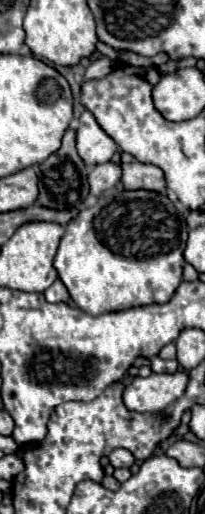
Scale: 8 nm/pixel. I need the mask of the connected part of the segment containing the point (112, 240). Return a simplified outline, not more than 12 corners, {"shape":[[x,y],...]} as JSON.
{"shape":[[116,188],[54,258],[90,316],[166,304],[188,226],[166,194]]}

